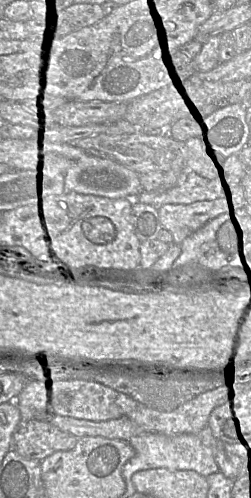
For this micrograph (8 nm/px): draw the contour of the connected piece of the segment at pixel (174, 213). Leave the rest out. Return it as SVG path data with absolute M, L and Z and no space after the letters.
M213 201L192 204L166 204L159 208L160 221L164 229L170 231L174 243L180 244L209 221L228 215L228 206L219 206Z

